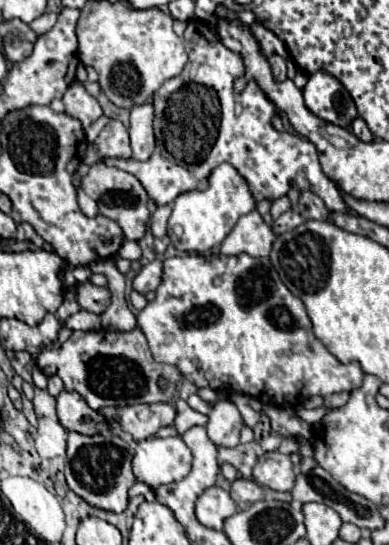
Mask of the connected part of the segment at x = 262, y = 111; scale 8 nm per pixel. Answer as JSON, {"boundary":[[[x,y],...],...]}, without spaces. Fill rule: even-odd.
{"boundary":[[[197,18],[187,22],[185,50],[189,54],[189,62],[185,64],[185,70],[179,76],[169,78],[153,94],[155,140],[157,140],[157,144],[155,144],[155,152],[151,154],[151,158],[145,160],[145,162],[137,162],[135,158],[103,160],[103,164],[121,168],[121,170],[137,176],[137,180],[143,184],[149,198],[157,206],[171,204],[179,194],[199,188],[201,184],[207,182],[207,176],[211,174],[211,170],[215,166],[219,166],[221,162],[229,162],[251,184],[251,192],[253,192],[257,202],[263,200],[263,198],[277,200],[279,196],[287,194],[289,180],[293,180],[297,184],[297,190],[311,190],[319,198],[323,198],[323,202],[325,202],[325,206],[329,206],[329,210],[349,212],[349,208],[345,206],[337,186],[323,174],[321,164],[319,164],[319,156],[317,156],[317,148],[313,146],[313,142],[309,142],[307,138],[301,138],[297,134],[277,132],[271,126],[271,118],[273,118],[273,114],[277,114],[277,108],[265,96],[265,92],[257,86],[257,82],[249,80],[245,90],[239,92],[239,94],[233,90],[233,80],[243,76],[243,72],[245,72],[243,60],[221,44],[215,28],[209,22],[203,22],[203,20],[197,20]],[[161,148],[165,148],[169,154],[173,154],[175,160],[161,160]]]}

